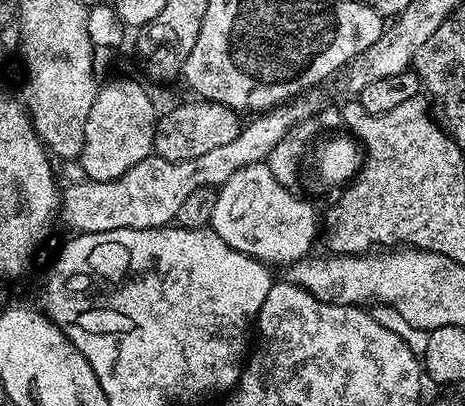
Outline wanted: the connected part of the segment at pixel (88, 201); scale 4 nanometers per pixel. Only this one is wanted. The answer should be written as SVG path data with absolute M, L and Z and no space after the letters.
M304 92L291 100L273 106L271 110L257 113L253 122L245 121L238 136L230 144L222 144L202 156L171 162L155 156L138 160L122 176L105 182L79 180L73 186L64 186L60 196L58 218L65 222L76 234L90 232L110 232L118 228L135 230L158 230L169 225L172 218L188 202L188 197L203 186L219 188L223 186L238 168L246 168L255 162L264 162L272 149L279 144L290 128L299 122L307 122L320 110L320 98L316 92Z

